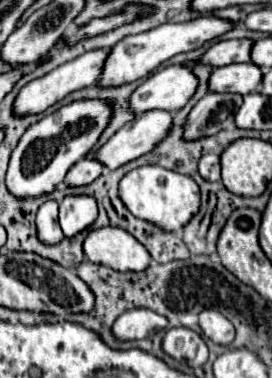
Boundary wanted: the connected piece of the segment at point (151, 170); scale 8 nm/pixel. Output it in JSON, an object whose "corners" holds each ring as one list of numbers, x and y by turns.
{"corners":[[145,165,129,171,119,183,119,197,135,217,149,221,161,227,163,231,171,231,171,233,183,229,193,219,193,215,199,211,201,205,199,187,191,177,175,171,167,171,157,165]]}

